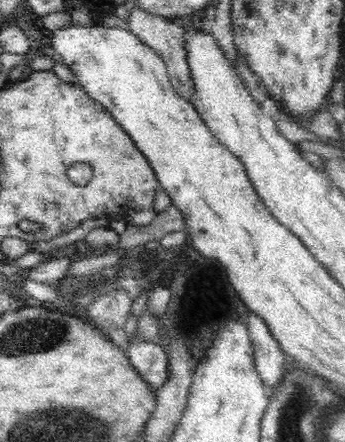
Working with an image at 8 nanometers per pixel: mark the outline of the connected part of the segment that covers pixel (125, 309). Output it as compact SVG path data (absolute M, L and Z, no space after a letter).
M115 289L101 294L89 307L88 320L92 320L92 325L96 325L110 337L110 332L106 324L124 328L128 316L131 314L133 300L128 297L128 291Z

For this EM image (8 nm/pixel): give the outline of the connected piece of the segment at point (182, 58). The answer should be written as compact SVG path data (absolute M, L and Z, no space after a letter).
M134 7L130 11L127 23L130 31L140 37L142 42L150 46L162 58L175 92L190 100L196 90L194 83L192 83L192 72L190 65L188 65L188 53L186 53L185 38L183 38L185 30L180 23L168 20L160 15L150 14L150 12L138 7Z

